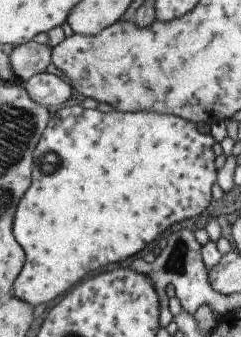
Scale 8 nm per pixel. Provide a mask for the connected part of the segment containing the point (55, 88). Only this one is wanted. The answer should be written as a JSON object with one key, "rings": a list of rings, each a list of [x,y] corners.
{"rings":[[[48,72],[34,74],[23,84],[30,100],[44,107],[66,102],[72,94],[70,87],[62,78]]]}

